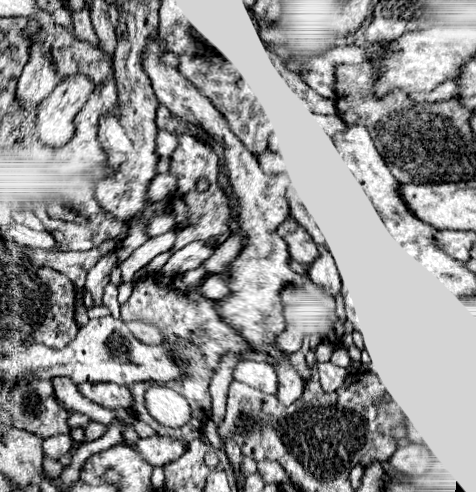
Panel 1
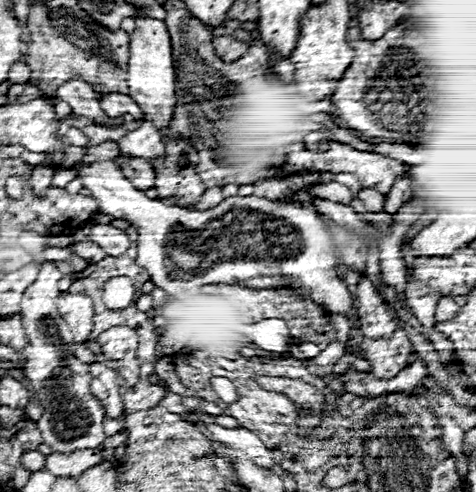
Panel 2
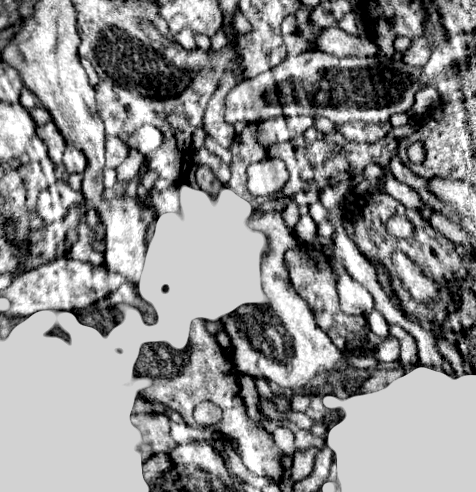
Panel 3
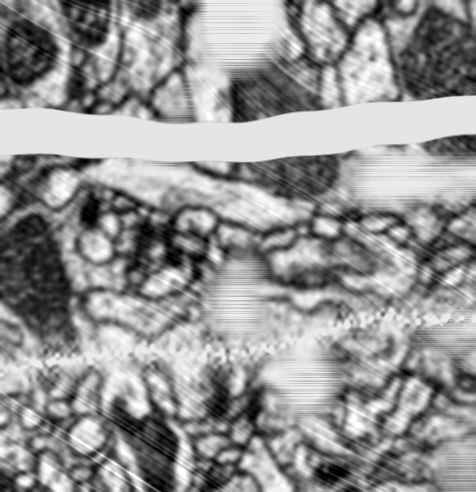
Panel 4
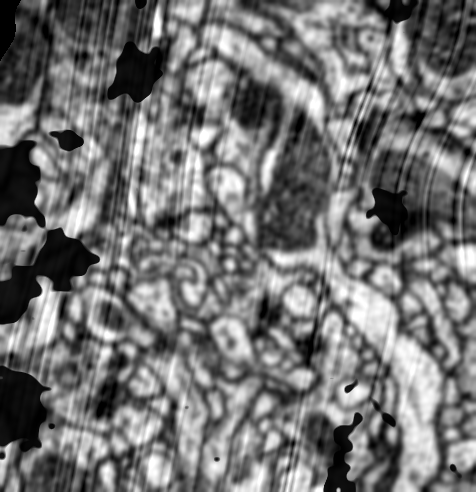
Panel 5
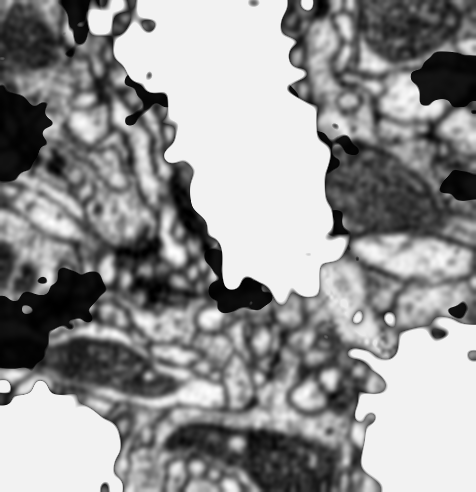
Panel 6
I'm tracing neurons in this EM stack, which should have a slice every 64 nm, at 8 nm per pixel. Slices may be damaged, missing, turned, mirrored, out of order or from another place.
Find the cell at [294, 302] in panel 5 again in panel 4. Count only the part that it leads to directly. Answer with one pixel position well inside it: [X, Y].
[173, 279]

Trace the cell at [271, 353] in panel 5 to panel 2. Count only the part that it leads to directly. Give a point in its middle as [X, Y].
[71, 422]

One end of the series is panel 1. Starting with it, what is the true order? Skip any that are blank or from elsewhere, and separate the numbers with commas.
1, 4, 6, 3, 2, 5

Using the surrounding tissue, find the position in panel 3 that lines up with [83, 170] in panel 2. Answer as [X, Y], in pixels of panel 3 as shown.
[140, 184]

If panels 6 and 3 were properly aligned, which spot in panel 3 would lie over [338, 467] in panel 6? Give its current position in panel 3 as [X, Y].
[98, 81]

